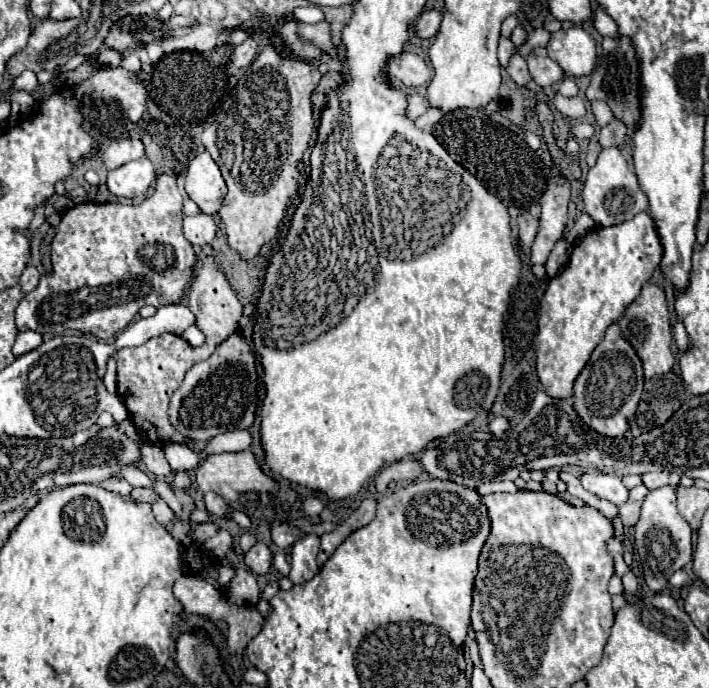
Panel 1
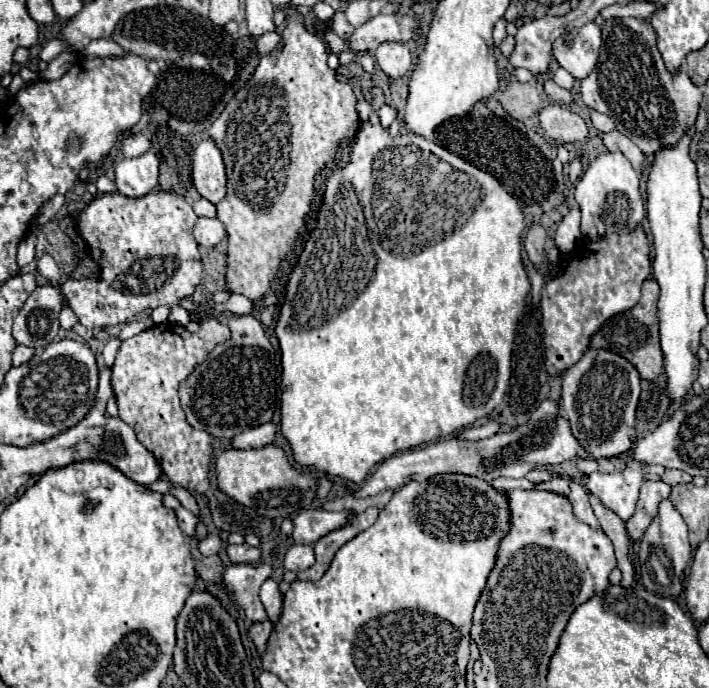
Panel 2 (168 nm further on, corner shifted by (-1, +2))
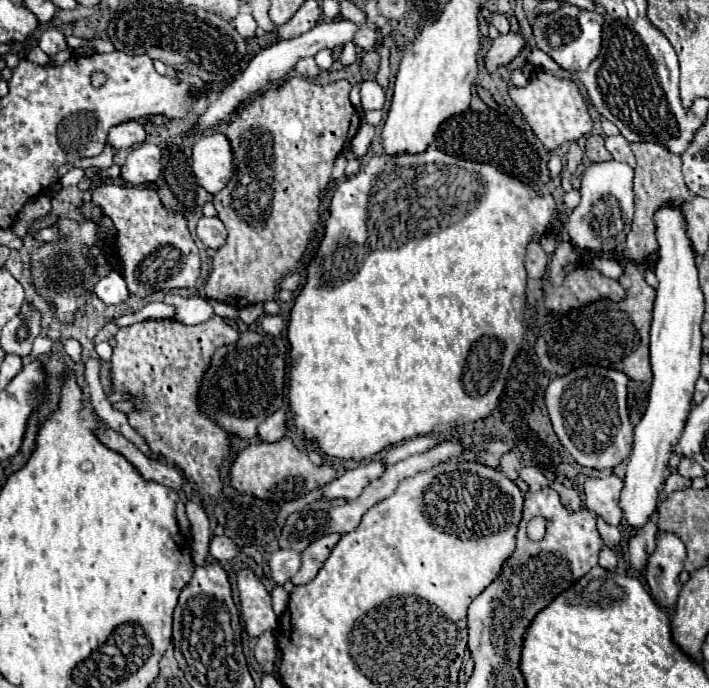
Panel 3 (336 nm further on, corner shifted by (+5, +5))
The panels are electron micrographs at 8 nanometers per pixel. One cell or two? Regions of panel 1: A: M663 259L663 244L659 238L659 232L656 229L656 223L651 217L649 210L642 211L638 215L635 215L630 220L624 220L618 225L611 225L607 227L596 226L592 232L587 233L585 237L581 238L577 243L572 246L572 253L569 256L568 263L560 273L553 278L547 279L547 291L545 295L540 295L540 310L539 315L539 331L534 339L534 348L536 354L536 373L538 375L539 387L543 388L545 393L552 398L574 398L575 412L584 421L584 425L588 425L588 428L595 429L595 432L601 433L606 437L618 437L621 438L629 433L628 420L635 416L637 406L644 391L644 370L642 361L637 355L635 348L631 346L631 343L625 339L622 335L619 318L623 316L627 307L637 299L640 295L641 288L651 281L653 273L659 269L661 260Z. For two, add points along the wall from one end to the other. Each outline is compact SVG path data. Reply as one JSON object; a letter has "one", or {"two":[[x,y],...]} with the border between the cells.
{"A":{"two":[[617,321],[606,329],[604,336],[594,347],[574,380],[574,397]]}}

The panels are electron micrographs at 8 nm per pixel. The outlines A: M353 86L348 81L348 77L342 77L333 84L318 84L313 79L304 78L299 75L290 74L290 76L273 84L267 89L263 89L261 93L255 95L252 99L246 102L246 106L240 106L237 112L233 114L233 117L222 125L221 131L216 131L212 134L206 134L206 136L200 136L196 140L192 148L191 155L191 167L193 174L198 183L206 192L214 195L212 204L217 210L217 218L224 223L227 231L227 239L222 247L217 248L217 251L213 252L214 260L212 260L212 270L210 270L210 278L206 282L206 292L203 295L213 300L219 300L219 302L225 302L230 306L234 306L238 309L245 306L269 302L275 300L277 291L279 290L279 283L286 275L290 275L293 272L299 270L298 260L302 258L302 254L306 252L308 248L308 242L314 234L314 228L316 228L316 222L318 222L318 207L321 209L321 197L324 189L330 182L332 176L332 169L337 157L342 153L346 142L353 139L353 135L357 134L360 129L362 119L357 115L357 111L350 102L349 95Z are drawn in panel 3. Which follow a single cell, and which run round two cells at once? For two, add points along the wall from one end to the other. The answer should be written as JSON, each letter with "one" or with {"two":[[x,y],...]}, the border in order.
{"A":{"two":[[221,129],[230,146],[232,171],[225,185],[214,195]]}}

